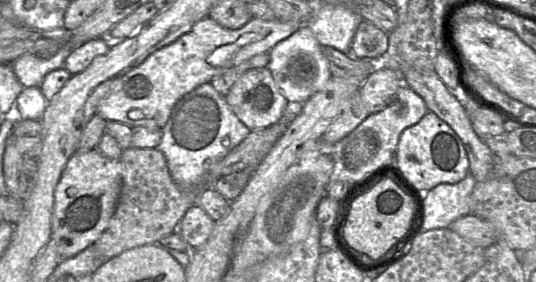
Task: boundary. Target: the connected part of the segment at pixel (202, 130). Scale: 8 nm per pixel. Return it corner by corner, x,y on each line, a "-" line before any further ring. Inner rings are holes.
206,82
177,101
161,129
161,141
156,148
164,154
170,175
179,187
196,187
208,168
236,147
251,131
231,110
225,96
219,94
211,82

